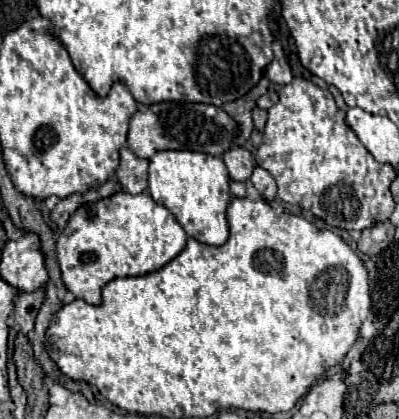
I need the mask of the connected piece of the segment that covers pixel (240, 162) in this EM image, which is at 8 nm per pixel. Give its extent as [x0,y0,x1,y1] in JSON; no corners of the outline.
[224,148,254,182]

